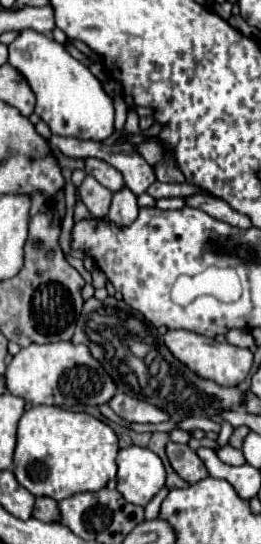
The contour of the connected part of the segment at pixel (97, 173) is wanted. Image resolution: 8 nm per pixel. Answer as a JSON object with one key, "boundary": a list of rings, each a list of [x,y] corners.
{"boundary":[[[85,158],[85,174],[95,176],[105,188],[109,188],[113,192],[123,188],[121,172],[117,172],[113,166],[109,166],[107,162],[103,162],[99,158]]]}

